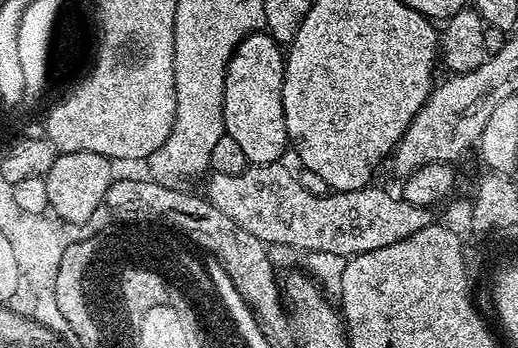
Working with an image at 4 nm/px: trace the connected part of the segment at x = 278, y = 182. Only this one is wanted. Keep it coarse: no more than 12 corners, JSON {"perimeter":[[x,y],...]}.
{"perimeter":[[283,164],[211,173],[256,240],[351,258],[433,225],[376,184],[315,195]]}

